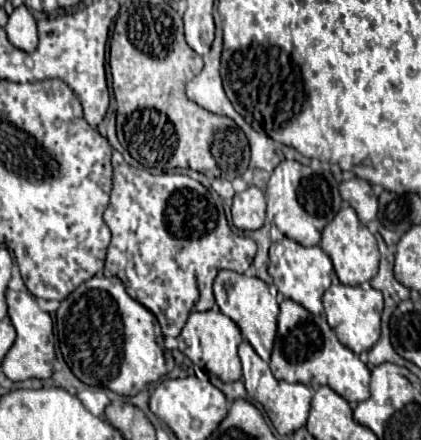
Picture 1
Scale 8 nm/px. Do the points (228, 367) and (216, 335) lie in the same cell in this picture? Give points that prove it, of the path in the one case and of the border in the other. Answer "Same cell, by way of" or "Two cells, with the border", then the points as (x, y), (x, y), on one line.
Same cell, by way of (226, 352)

